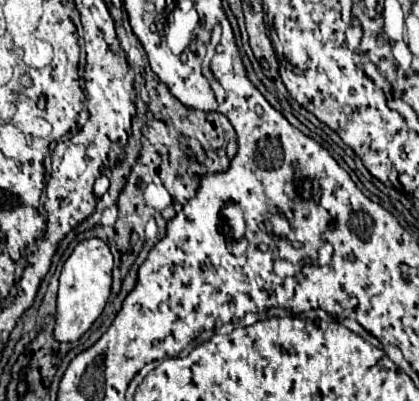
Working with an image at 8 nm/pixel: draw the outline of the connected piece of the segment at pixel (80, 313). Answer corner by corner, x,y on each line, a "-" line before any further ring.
100,239
82,241
62,269
56,301
54,337
58,341
78,341
104,311
112,283
112,253

